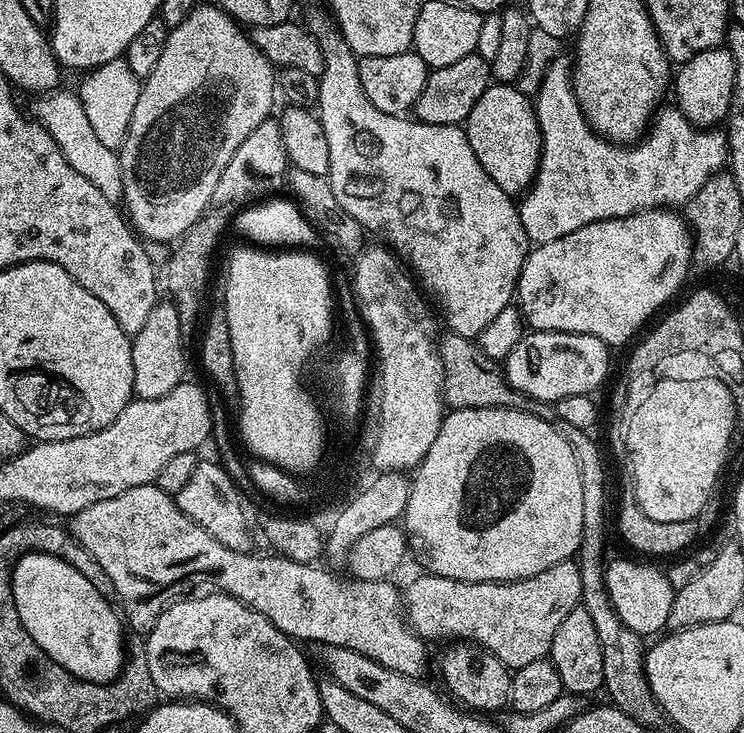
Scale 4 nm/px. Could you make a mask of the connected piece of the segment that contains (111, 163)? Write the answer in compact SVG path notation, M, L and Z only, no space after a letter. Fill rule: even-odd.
M53 90L41 95L37 99L40 101L33 106L31 115L36 123L43 126L51 134L54 142L58 142L66 162L70 162L70 166L74 166L74 170L78 170L78 174L90 178L90 182L94 182L94 186L98 186L98 190L102 190L102 194L106 194L108 200L123 201L122 166L117 149L105 146L94 134L90 121L86 118L86 110L82 110L79 95L75 91L60 91Z

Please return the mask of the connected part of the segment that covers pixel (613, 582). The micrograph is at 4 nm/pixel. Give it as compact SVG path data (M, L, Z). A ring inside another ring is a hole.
M636 560L607 561L602 573L604 590L608 593L608 600L618 614L618 618L630 630L634 630L641 638L648 638L651 632L656 632L667 625L670 606L674 590L670 586L667 575L655 568L655 563L639 564Z

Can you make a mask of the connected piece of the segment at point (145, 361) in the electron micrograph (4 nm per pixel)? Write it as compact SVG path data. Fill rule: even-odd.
M161 299L150 310L150 318L146 326L134 337L132 342L132 365L134 366L134 382L132 391L139 399L154 400L170 394L185 379L184 367L188 360L184 357L186 339L179 326L178 310L171 299Z

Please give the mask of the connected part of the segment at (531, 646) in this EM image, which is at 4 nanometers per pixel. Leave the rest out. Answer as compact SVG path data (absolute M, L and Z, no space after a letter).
M564 560L525 580L505 584L479 584L442 578L420 577L403 593L402 608L413 632L425 641L471 642L494 654L510 670L543 660L551 651L552 638L562 618L581 603L579 563Z

